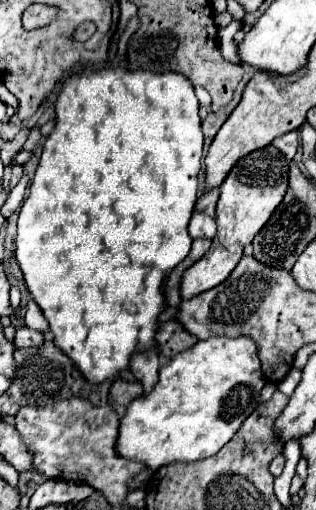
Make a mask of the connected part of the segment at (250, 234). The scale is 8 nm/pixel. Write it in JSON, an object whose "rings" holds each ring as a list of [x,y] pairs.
{"rings":[[[275,146],[255,150],[233,166],[225,182],[219,186],[219,202],[215,216],[217,236],[211,242],[209,252],[183,272],[181,278],[183,300],[189,300],[201,292],[215,288],[233,272],[233,268],[243,256],[243,246],[251,244],[251,240],[265,226],[273,210],[281,204],[287,190],[287,176],[289,176],[289,162]]]}

